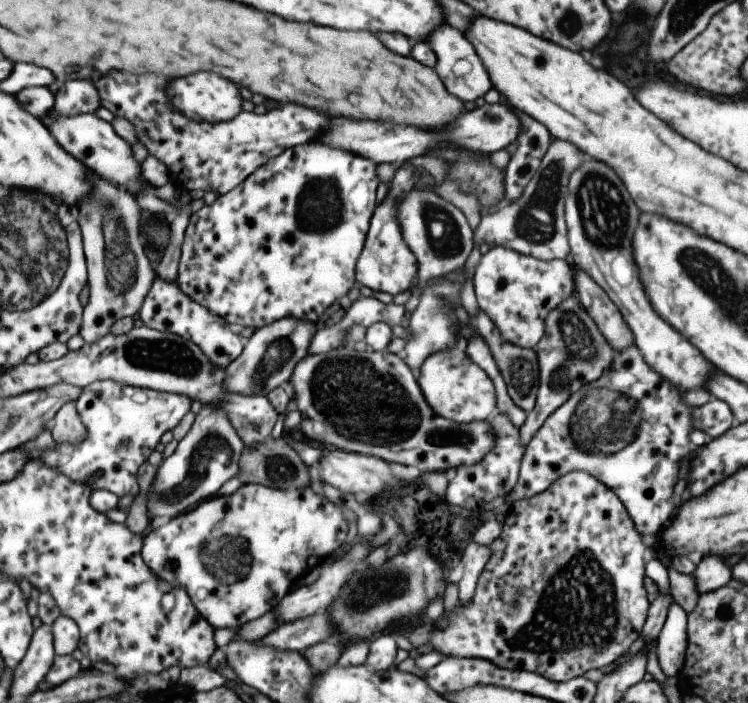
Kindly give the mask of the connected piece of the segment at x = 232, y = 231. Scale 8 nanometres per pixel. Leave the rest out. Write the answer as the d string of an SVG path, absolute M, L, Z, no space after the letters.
M309 142L309 144L305 143L286 148L281 154L275 155L275 158L267 160L259 168L253 170L241 185L235 186L235 188L228 190L221 196L216 196L210 206L203 205L202 208L190 214L180 246L177 276L175 276L174 283L183 294L186 294L197 304L201 304L203 308L207 308L211 314L223 318L228 325L237 324L241 328L258 329L281 318L291 317L313 322L313 324L319 326L319 316L325 312L325 308L335 304L341 296L345 296L349 289L355 285L355 262L357 262L359 252L363 248L373 211L380 198L381 183L377 174L375 174L375 164L371 160L365 160L365 158L361 158L357 154L351 154L351 152L329 148L329 146L319 144L319 142Z

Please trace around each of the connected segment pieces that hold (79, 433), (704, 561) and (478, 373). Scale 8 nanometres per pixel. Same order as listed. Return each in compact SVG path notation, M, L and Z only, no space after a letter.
M75 402L63 404L53 415L50 434L55 443L79 444L85 440L87 431L79 416L77 416Z
M707 556L707 558L701 558L701 562L697 560L699 559L696 559L696 567L691 575L694 578L698 596L719 590L732 579L731 569L721 558Z
M457 336L449 350L439 350L425 358L415 377L426 404L435 414L466 425L471 421L486 420L496 412L496 407L491 379L475 362L471 362L471 358L467 358L464 345L463 338Z

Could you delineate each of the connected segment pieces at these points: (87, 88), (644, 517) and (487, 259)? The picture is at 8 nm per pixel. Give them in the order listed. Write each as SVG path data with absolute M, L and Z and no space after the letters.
M67 80L58 84L52 111L57 116L93 113L100 106L97 90L87 80Z
M634 344L627 346L623 352L613 350L609 372L605 372L603 378L599 376L593 384L589 384L587 394L583 394L583 398L569 396L569 400L559 406L555 412L551 412L541 424L541 428L533 434L521 457L518 479L507 494L507 502L510 504L515 500L533 498L536 494L547 490L557 478L569 472L586 472L609 490L613 490L613 494L623 503L639 534L658 535L675 513L673 486L682 468L680 462L687 460L689 450L692 450L689 442L689 434L692 432L689 422L691 408L692 406L687 406L683 402L682 393L675 390L675 387L665 382L663 378L659 378L659 374L647 366Z
M494 246L481 255L471 282L479 310L487 314L503 342L533 348L543 336L545 316L565 298L574 296L574 266L568 259L540 261Z

